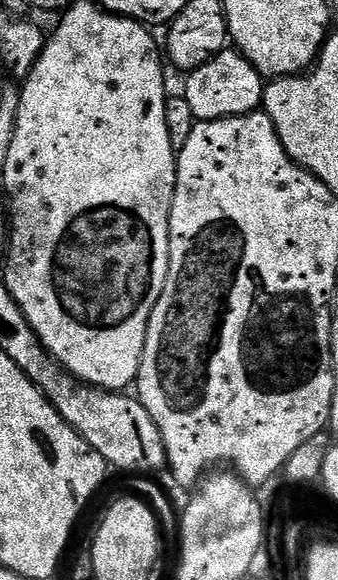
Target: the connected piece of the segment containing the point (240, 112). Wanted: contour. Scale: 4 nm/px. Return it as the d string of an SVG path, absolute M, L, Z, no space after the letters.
M227 47L221 55L212 58L204 67L189 70L184 95L192 107L195 122L215 121L225 117L243 117L255 112L262 104L264 78L252 67L247 57Z

